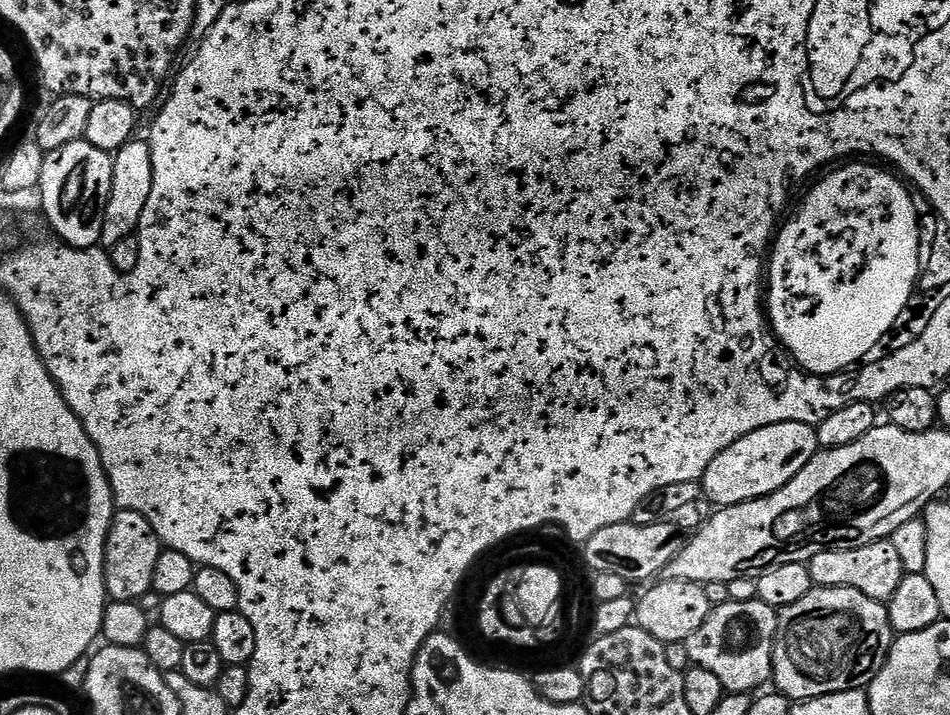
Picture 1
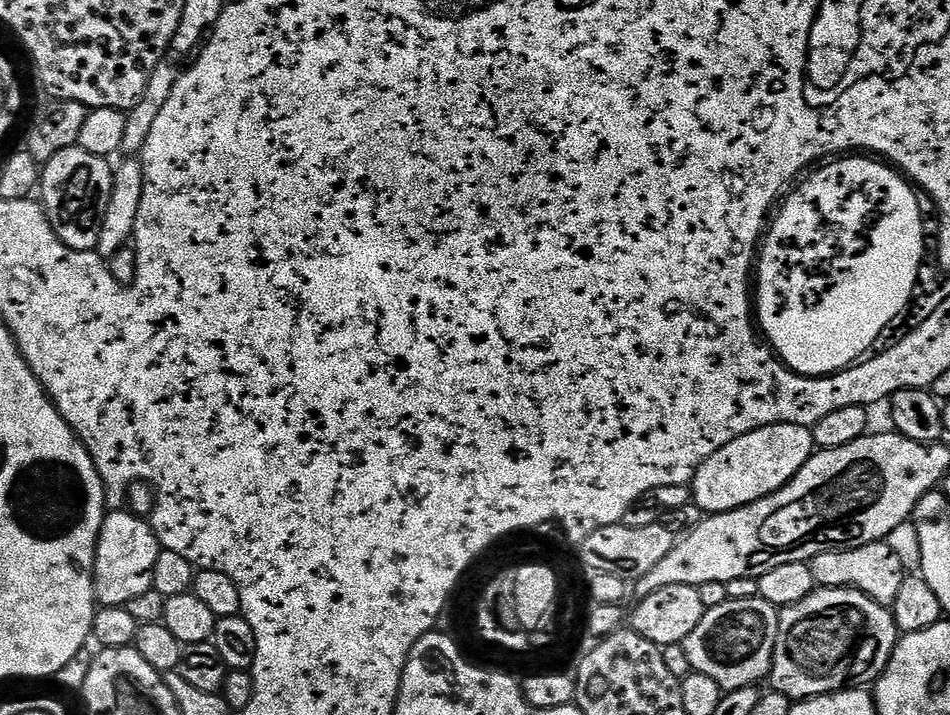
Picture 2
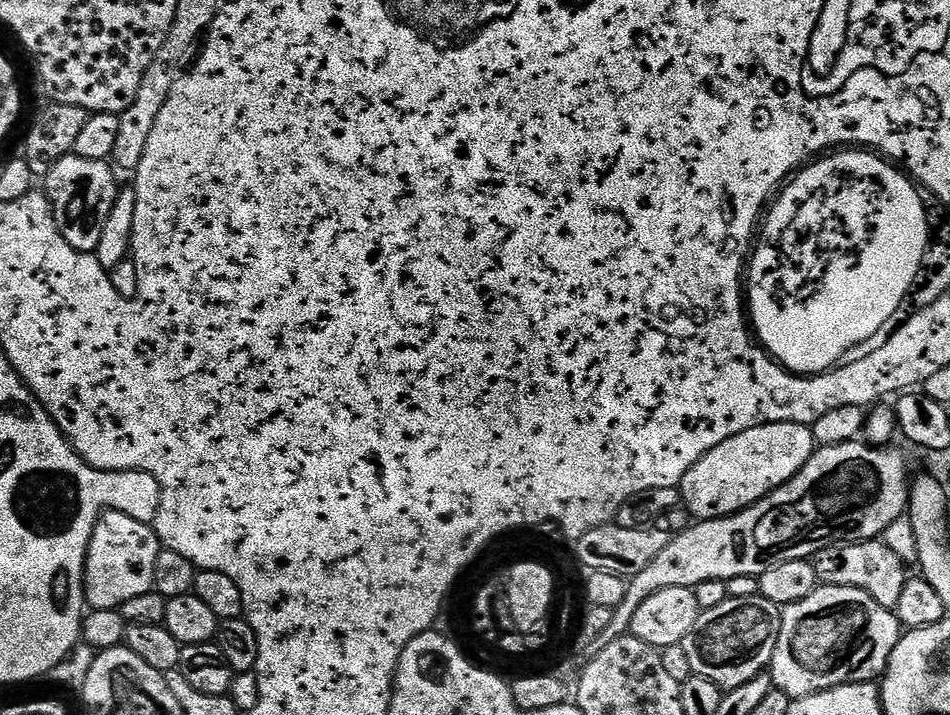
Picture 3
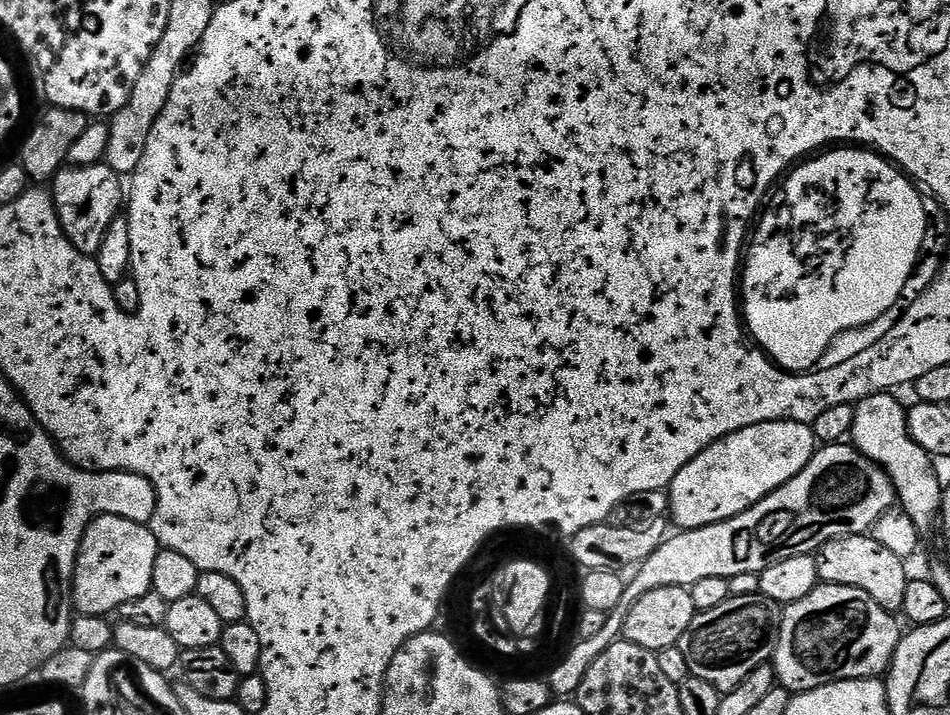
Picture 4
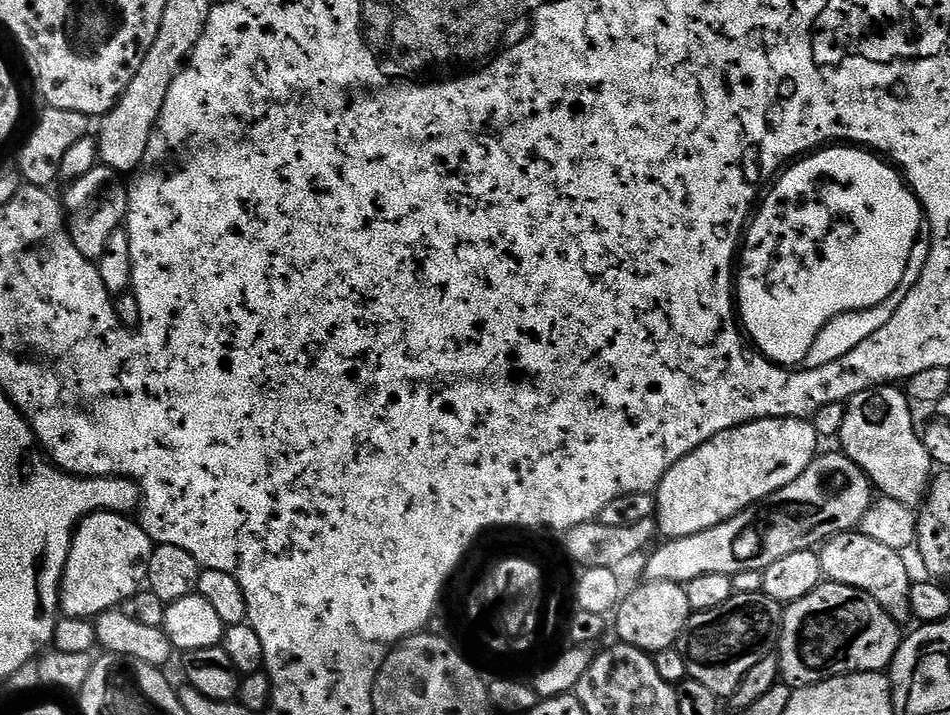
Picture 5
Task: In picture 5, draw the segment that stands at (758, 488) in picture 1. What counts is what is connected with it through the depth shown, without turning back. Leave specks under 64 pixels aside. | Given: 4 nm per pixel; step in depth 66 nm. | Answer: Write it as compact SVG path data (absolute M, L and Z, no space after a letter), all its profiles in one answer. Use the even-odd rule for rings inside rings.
M808 418L751 420L748 424L740 424L737 428L731 428L722 434L714 434L714 438L702 442L702 446L686 454L686 458L670 466L670 470L660 479L660 485L654 490L654 519L659 535L677 540L690 534L702 534L702 530L710 530L751 508L752 505L760 503L766 497L774 495L778 490L782 490L782 486L794 482L794 478L798 478L798 474L802 474L806 466L810 466L810 462L816 459L816 443L816 428Z

